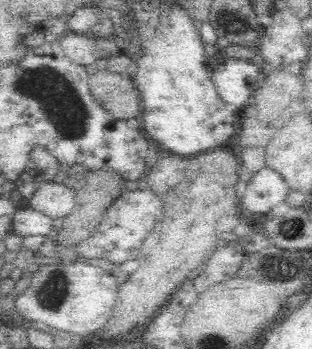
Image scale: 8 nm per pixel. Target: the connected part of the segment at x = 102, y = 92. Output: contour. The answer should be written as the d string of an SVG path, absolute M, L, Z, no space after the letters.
M107 69L94 70L88 79L95 100L115 118L127 121L142 115L142 101L134 82Z

